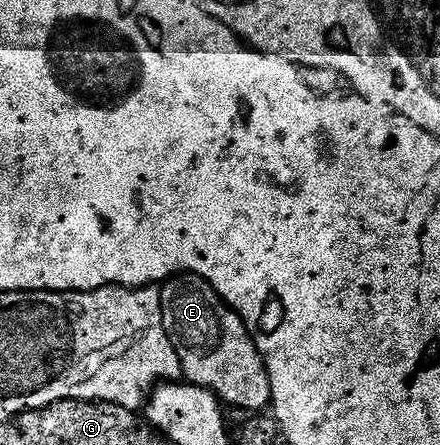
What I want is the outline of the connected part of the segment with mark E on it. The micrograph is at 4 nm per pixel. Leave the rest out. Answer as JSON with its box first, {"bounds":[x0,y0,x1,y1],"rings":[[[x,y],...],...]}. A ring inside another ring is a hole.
{"bounds":[160,273,271,413],"rings":[[[193,273],[176,275],[162,284],[160,290],[161,309],[168,339],[180,358],[183,379],[188,384],[212,391],[215,398],[228,408],[240,407],[243,413],[263,413],[271,406],[271,382],[267,367],[263,363],[257,345],[251,340],[249,329],[241,317],[201,277]]]}

